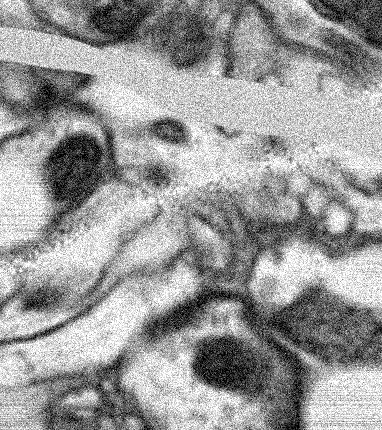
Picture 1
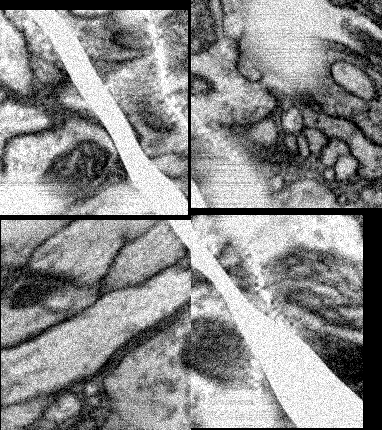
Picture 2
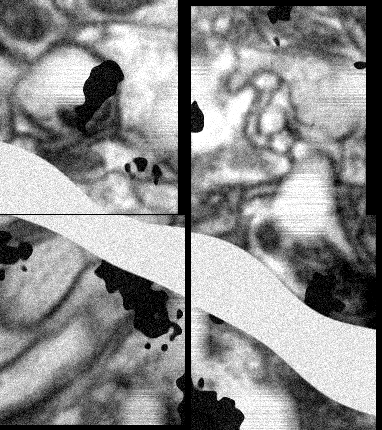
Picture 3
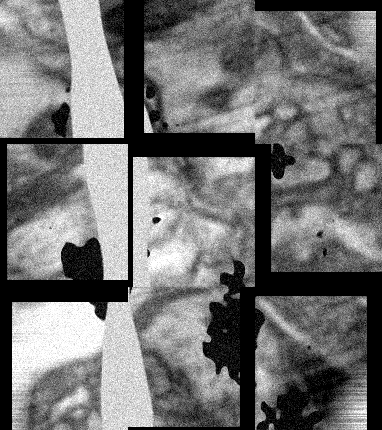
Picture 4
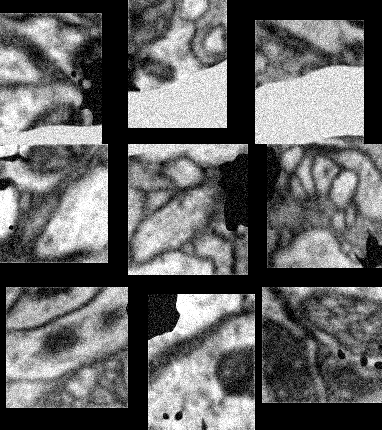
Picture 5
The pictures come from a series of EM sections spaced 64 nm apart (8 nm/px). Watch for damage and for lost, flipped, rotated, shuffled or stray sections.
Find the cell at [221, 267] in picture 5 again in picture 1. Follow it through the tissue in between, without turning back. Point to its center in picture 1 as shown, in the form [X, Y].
[211, 248]

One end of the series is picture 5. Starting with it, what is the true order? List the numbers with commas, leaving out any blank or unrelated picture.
5, 2, 1, 4, 3

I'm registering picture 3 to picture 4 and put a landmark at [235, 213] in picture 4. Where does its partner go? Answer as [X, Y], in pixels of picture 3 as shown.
[213, 182]

